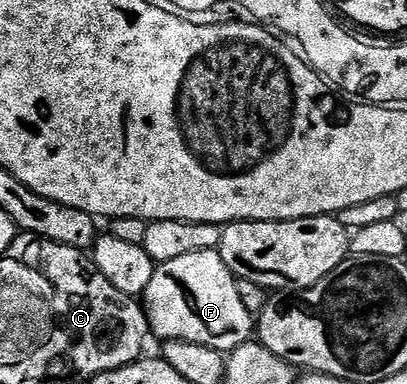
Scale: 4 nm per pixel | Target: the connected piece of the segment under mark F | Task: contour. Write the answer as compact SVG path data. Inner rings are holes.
M214 248L156 264L141 303L147 313L150 335L159 336L160 341L193 342L197 346L209 346L209 350L230 354L237 346L248 343L257 328L256 317L245 310L237 294L237 277Z

